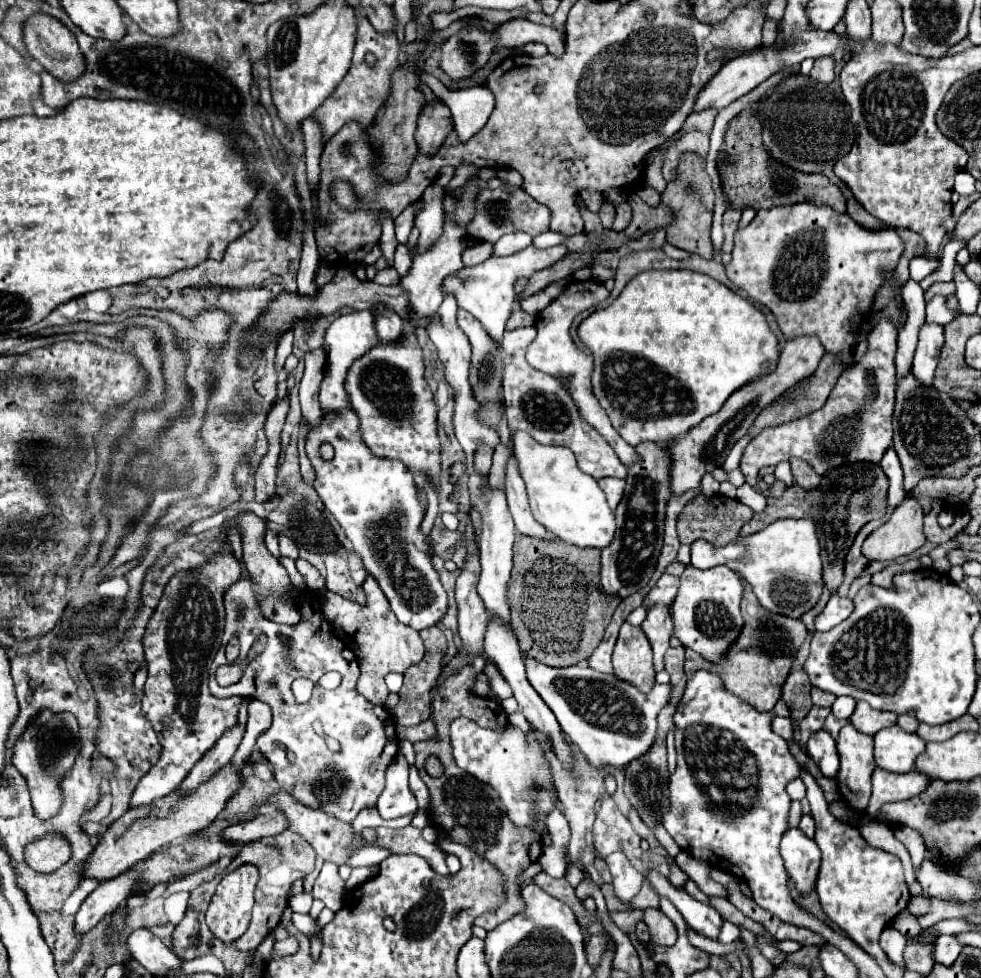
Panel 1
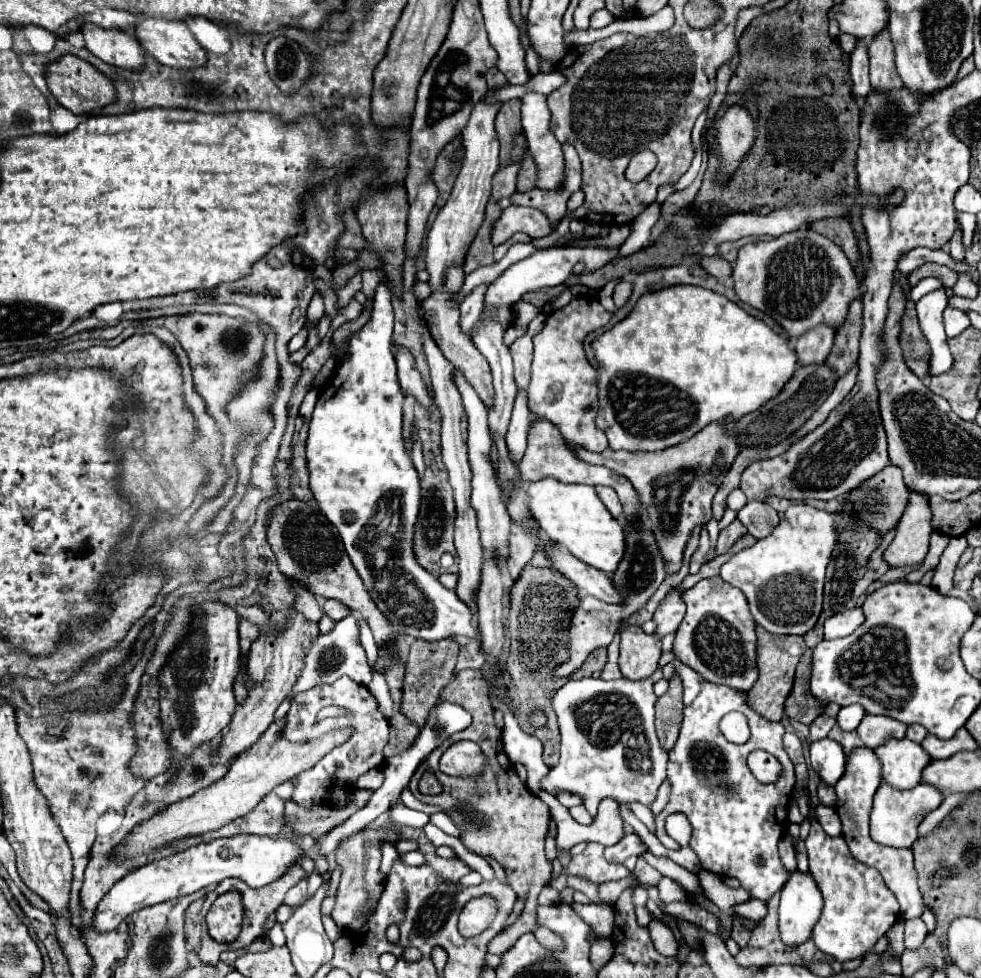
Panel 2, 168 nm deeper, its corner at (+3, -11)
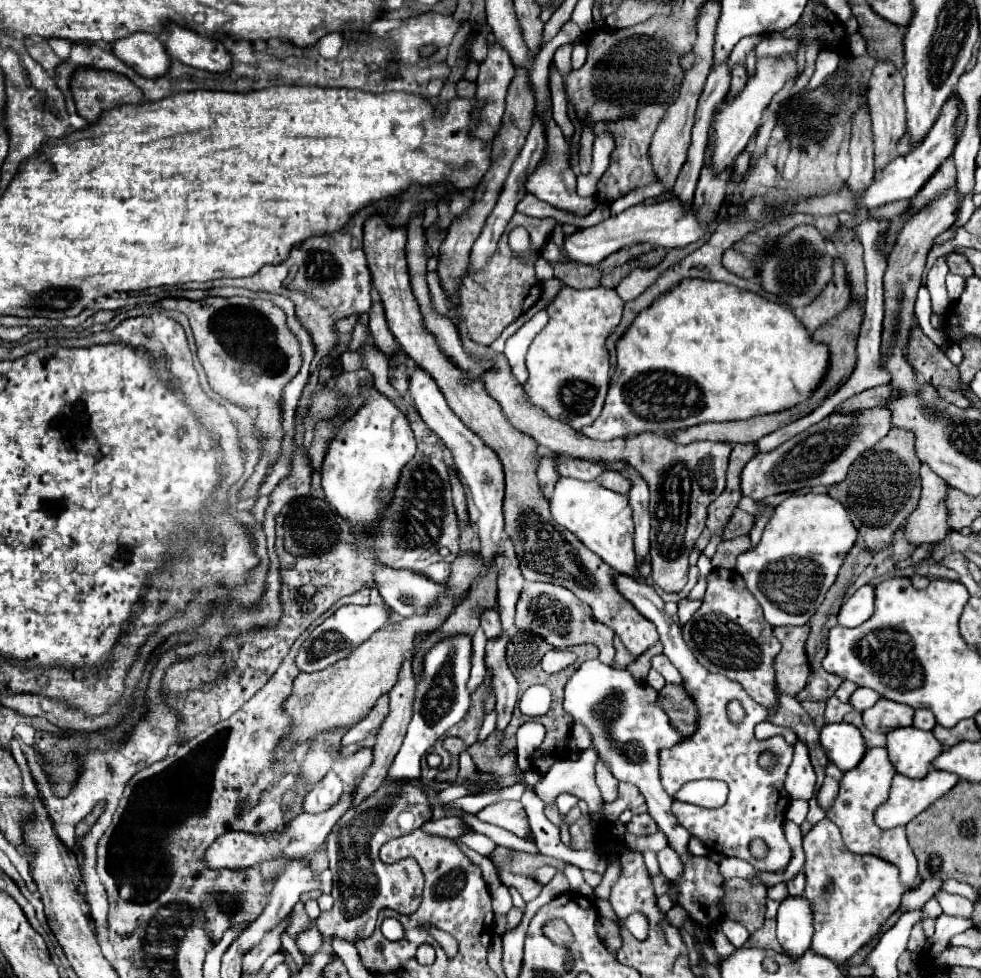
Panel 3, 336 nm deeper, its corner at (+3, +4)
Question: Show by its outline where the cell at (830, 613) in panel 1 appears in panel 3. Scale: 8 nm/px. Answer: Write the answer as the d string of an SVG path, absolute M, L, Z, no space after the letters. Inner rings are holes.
M866 584L842 604L838 612L838 624L848 628L860 626L870 618L872 612L874 612L874 586Z

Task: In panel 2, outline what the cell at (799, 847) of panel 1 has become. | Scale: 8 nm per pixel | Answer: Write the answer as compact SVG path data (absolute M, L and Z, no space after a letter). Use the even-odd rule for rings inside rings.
M792 873L782 889L778 907L780 939L788 947L798 947L810 939L822 913L822 895L818 885L806 873Z

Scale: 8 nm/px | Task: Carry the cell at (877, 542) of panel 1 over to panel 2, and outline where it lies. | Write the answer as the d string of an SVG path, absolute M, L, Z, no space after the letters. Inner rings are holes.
M910 493L908 507L896 527L896 537L888 545L884 559L898 565L920 565L928 553L932 527L932 511L926 495Z

